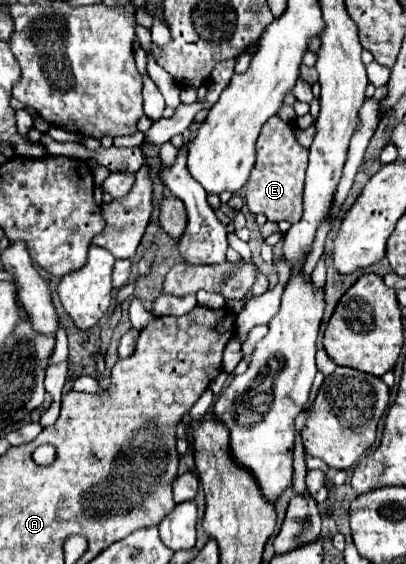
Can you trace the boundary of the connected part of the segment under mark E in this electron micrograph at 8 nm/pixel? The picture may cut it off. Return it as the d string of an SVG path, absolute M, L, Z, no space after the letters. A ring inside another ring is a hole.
M271 117L257 139L257 163L251 171L249 183L245 185L245 199L251 213L265 213L269 221L289 221L297 223L303 215L301 199L305 185L305 169L309 161L309 151L295 139L295 127L285 123L281 117Z

